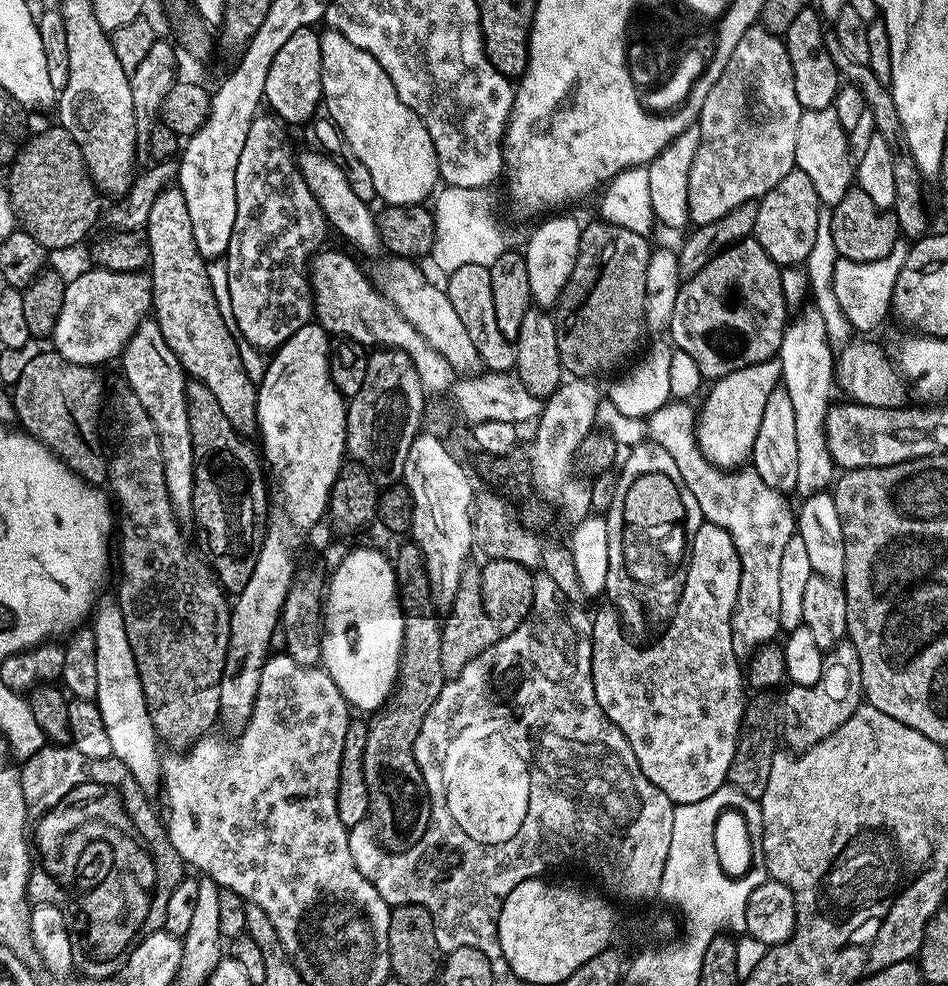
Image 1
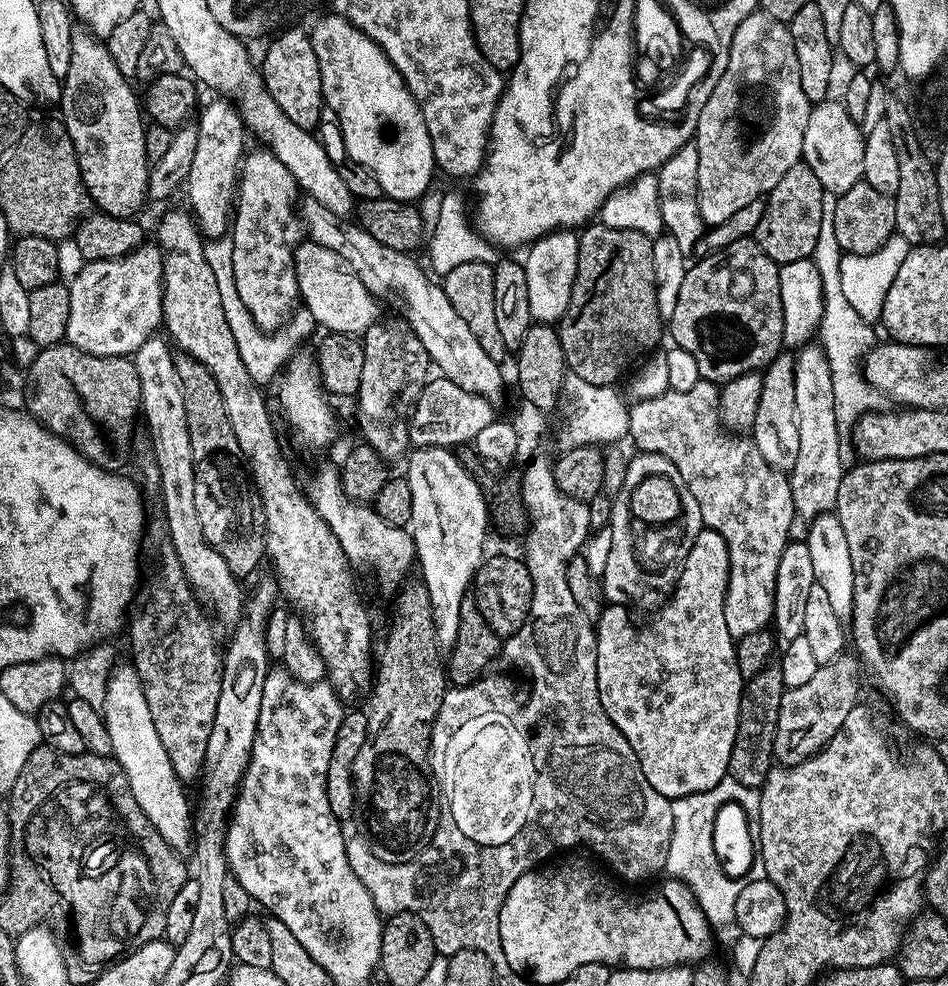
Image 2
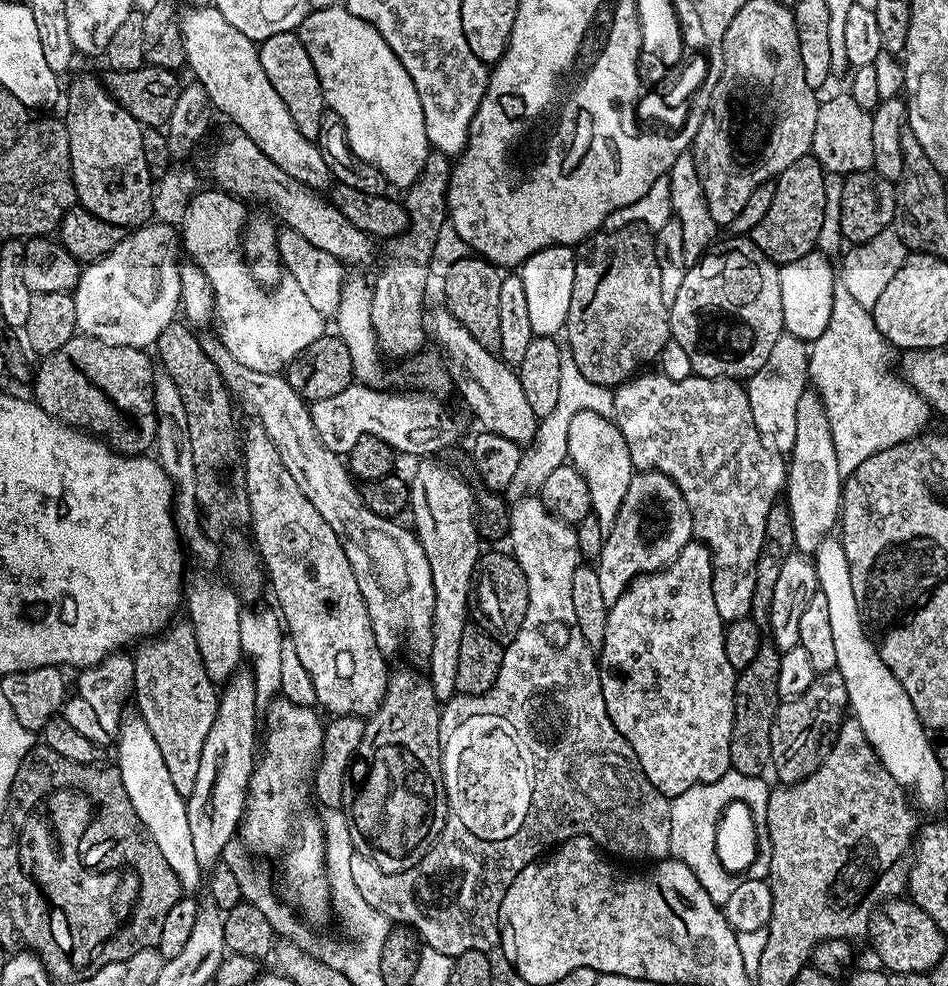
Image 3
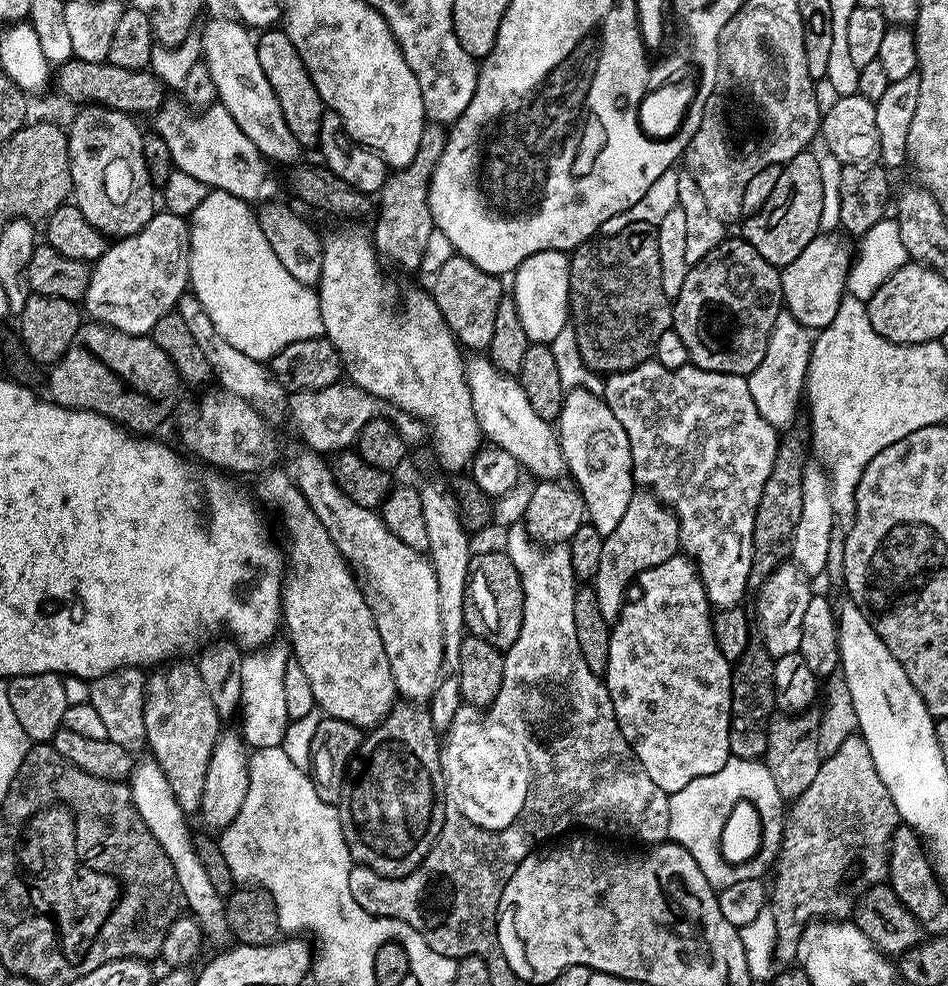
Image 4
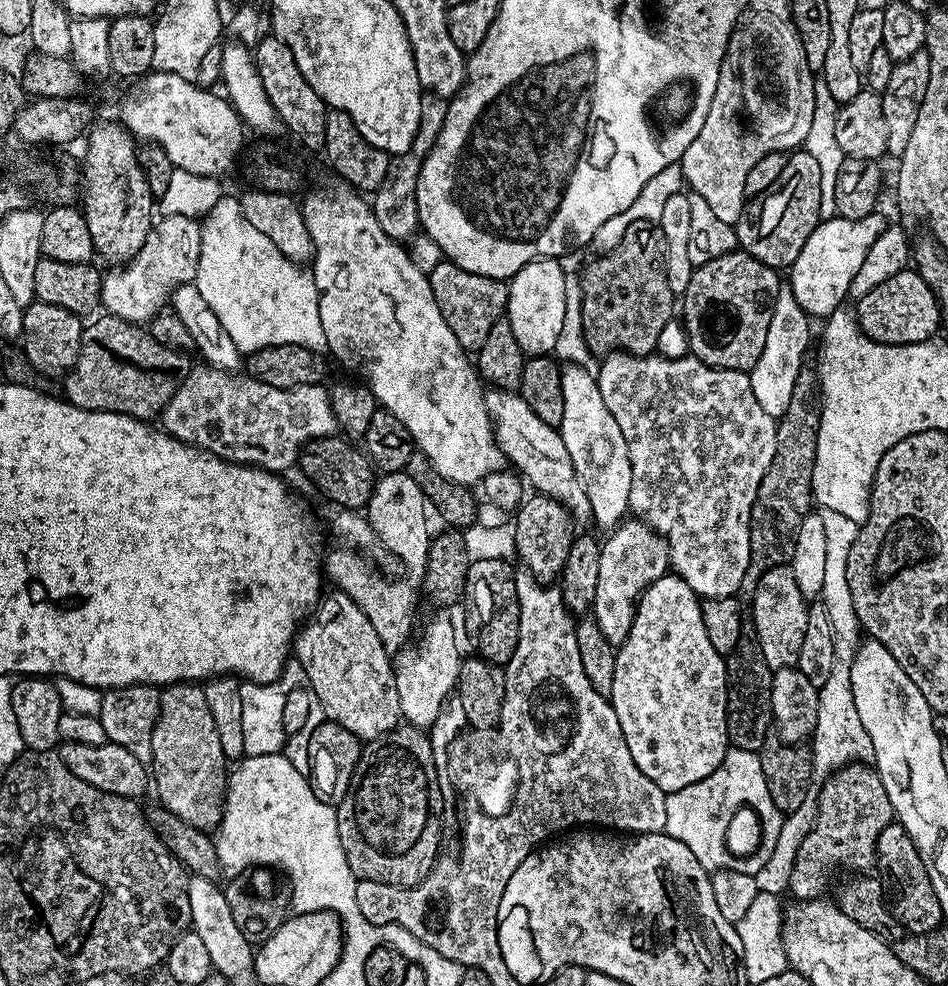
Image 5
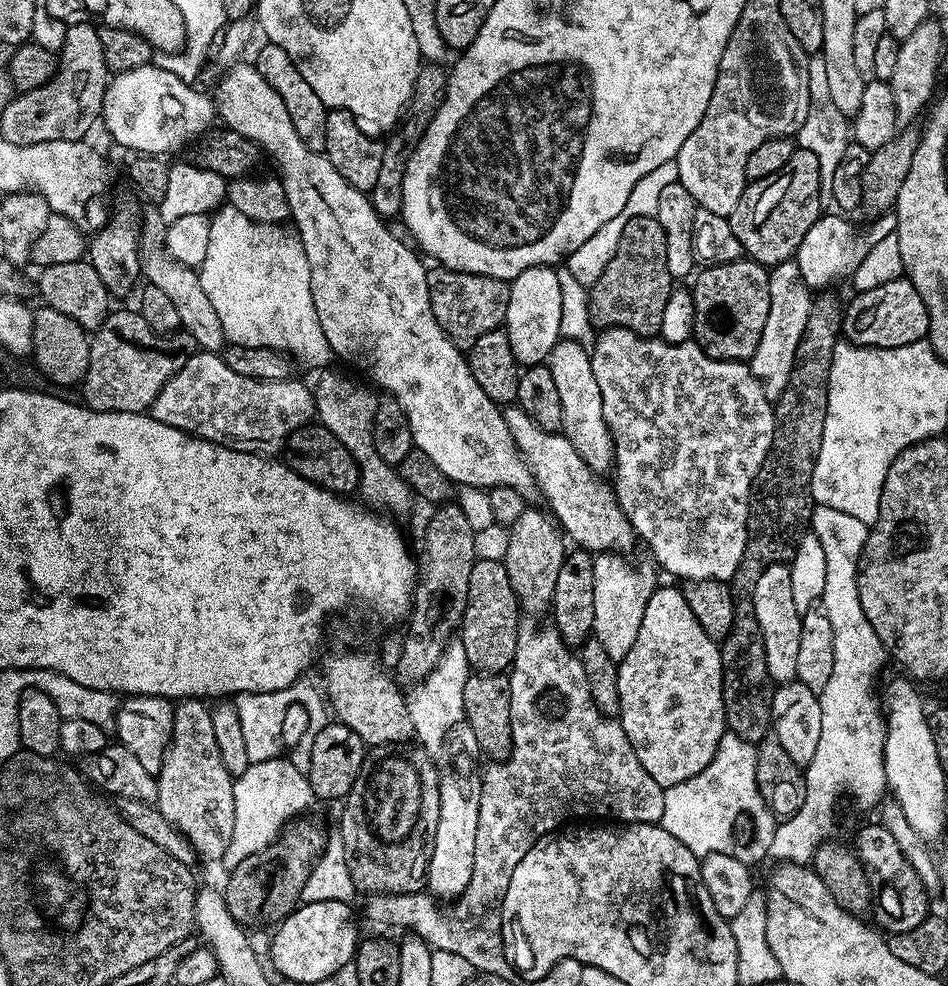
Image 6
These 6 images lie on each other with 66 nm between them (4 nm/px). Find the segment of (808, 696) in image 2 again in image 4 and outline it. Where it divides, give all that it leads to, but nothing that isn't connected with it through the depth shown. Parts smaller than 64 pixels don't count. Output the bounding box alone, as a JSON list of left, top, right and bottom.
[762,711,821,802]

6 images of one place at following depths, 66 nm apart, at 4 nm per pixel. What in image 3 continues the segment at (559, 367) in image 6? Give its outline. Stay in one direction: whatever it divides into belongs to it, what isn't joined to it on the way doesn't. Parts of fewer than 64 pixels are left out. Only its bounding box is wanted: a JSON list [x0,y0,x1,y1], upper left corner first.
[567,410,636,531]

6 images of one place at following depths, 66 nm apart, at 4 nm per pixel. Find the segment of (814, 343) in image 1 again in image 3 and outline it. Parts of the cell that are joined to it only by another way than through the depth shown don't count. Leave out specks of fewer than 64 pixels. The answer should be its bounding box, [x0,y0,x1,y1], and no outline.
[784,390,844,555]

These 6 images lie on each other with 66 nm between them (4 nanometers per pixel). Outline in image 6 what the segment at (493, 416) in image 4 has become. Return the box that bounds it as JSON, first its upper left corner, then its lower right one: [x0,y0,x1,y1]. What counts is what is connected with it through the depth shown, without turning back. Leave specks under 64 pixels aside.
[503,406,638,554]

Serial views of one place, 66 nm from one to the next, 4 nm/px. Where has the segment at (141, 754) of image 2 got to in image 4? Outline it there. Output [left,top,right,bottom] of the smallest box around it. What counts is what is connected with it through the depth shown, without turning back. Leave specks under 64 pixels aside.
[130,758,230,946]

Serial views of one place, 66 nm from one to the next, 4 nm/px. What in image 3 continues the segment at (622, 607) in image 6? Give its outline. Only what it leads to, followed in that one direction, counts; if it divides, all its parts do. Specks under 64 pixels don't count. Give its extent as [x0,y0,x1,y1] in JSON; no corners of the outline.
[595,470,693,605]

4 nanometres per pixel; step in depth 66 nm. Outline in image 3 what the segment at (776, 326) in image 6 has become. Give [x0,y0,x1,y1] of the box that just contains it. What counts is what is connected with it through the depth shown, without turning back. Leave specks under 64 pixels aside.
[746,334,810,454]

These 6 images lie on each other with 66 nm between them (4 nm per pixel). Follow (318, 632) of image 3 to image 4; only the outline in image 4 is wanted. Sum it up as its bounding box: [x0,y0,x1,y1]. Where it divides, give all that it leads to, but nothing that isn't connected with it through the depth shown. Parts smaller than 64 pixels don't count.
[254,468,398,730]

